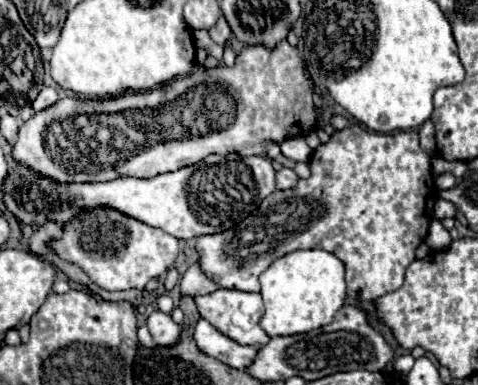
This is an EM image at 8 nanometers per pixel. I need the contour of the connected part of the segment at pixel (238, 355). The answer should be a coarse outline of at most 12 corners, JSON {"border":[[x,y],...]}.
{"border":[[205,318],[195,326],[201,352],[233,368],[247,368],[257,348],[241,346]]}

